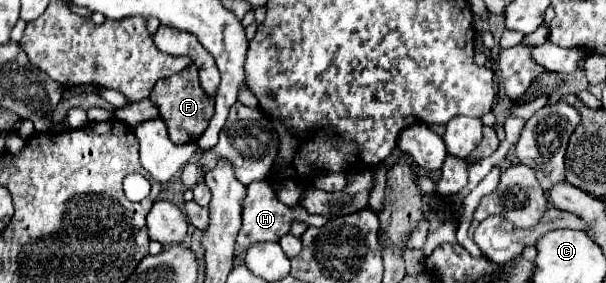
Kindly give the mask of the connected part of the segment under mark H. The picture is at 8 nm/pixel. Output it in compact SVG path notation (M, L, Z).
M255 181L255 183L247 185L247 195L245 195L245 199L243 199L243 211L241 211L243 225L241 225L239 235L237 235L237 241L235 241L235 257L243 257L245 251L249 249L249 245L255 245L255 243L261 243L261 241L279 241L283 235L289 233L291 221L297 219L297 217L307 226L315 227L322 227L330 218L305 213L303 207L295 207L295 209L285 207L285 205L277 199L275 191L273 191L265 181Z

